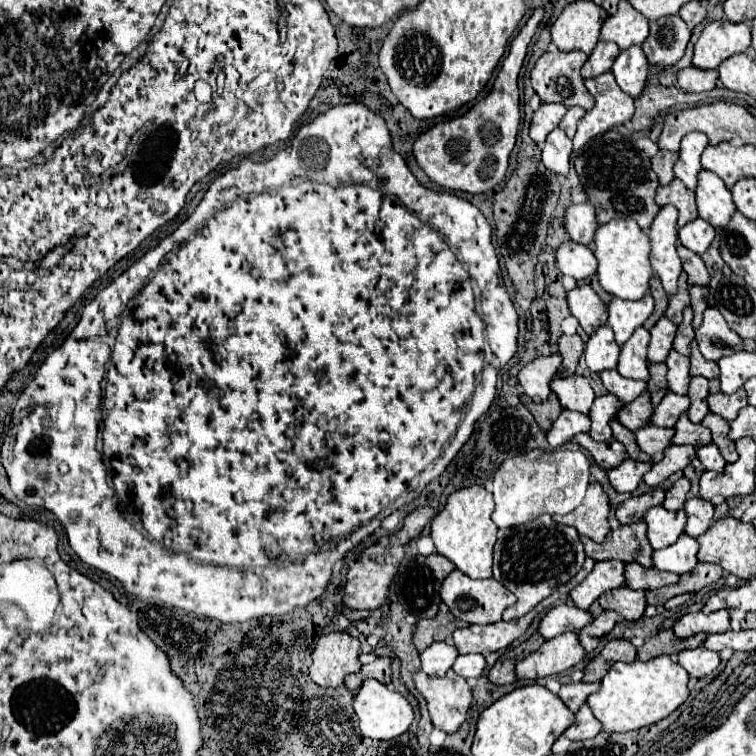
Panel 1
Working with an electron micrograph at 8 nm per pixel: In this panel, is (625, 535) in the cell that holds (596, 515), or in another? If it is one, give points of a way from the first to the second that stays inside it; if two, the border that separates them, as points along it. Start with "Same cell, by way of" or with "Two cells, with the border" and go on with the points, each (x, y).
Two cells, with the border (581, 536), (587, 536), (595, 541), (595, 543), (601, 544), (604, 543), (604, 540), (607, 540), (613, 528)

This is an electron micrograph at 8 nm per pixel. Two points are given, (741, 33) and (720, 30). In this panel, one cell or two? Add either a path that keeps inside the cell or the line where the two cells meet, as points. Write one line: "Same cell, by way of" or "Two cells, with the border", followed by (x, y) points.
Same cell, by way of (728, 42)

